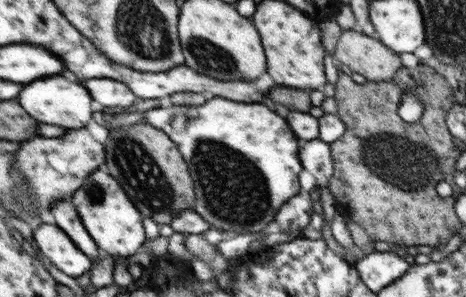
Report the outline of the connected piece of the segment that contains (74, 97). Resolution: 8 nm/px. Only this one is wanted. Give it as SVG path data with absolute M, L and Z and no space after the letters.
M48 77L44 81L34 81L30 87L24 85L24 97L20 97L18 103L34 119L48 125L62 125L69 130L80 130L92 119L90 93L82 85L70 83L66 77Z

